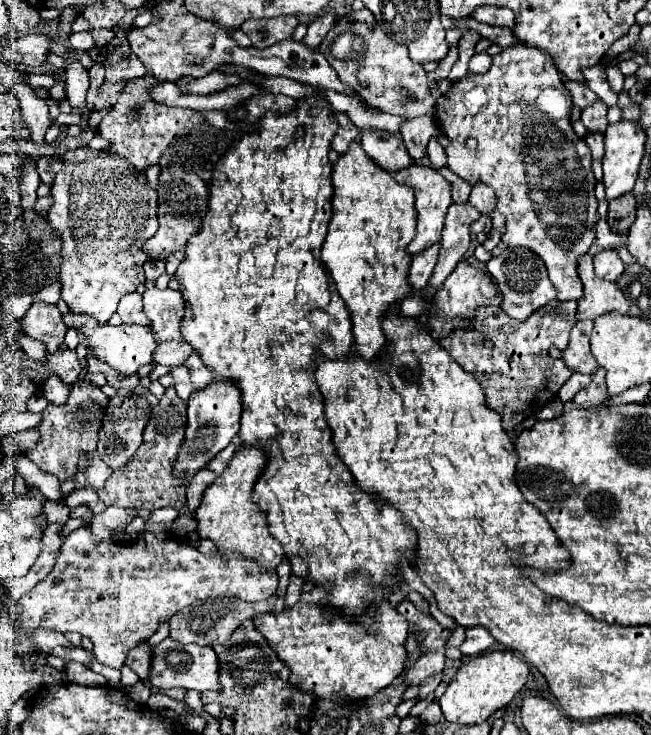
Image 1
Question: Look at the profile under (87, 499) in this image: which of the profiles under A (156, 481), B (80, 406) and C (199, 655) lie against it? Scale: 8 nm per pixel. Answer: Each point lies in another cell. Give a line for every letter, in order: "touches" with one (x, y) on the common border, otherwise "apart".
A: touches (100, 499)
B: touches (87, 487)
C: apart

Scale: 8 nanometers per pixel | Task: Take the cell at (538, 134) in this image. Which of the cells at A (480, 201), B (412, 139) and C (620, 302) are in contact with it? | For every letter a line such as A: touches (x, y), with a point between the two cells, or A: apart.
A: touches (491, 190)
B: touches (435, 123)
C: touches (578, 275)

